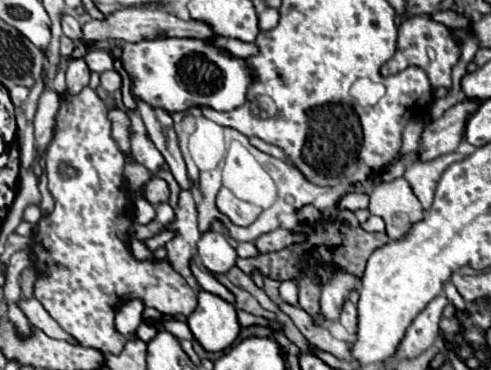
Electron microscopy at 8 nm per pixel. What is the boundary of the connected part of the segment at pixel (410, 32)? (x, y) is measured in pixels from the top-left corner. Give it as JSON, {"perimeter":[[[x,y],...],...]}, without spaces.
{"perimeter":[[[410,16],[398,28],[398,50],[408,56],[408,64],[420,66],[428,74],[432,88],[452,88],[452,68],[460,58],[460,44],[450,28],[434,22],[430,16]]]}

